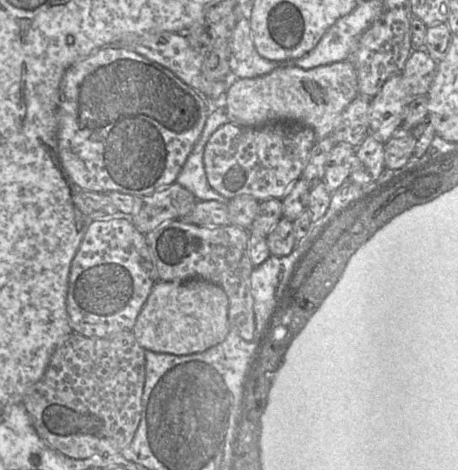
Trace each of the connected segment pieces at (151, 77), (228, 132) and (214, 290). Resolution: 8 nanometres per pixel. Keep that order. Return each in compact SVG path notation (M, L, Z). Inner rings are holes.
M104 46L70 65L64 72L59 88L59 105L57 109L56 143L61 165L72 183L84 191L109 192L144 197L163 187L176 182L190 152L199 139L207 117L214 106L192 87L178 78L172 71L162 65L121 46Z
M227 122L212 134L205 146L204 167L208 183L213 190L228 199L238 196L251 196L260 202L270 198L282 199L302 175L315 143L314 130L296 122L273 122L262 127L242 127Z
M208 280L157 281L136 319L133 334L145 350L174 355L203 352L221 343L229 333L228 308L224 290Z

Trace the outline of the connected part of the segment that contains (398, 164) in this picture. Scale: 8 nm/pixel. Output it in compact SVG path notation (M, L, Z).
M397 128L391 139L384 144L386 169L400 169L413 157L416 139L411 130Z

